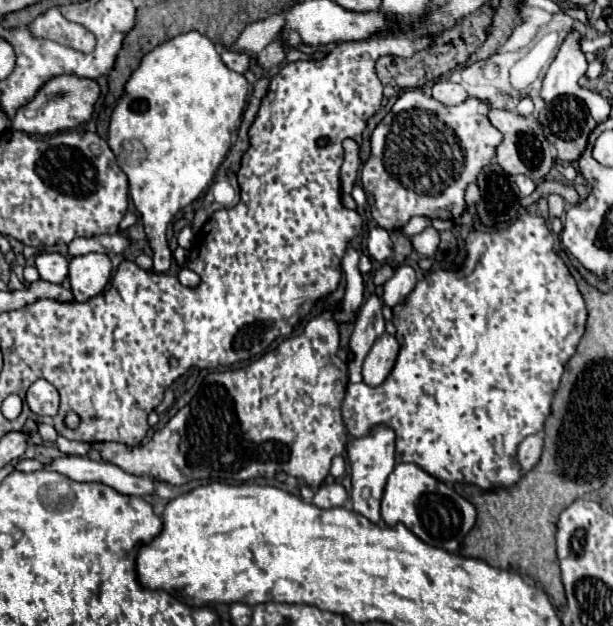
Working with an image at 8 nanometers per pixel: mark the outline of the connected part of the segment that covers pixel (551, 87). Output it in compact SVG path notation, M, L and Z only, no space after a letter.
M572 28L566 40L562 42L554 62L550 64L544 76L544 86L540 90L540 96L546 102L562 94L578 94L580 90L578 80L580 76L586 74L586 68L588 68L584 52L580 50L580 40L582 40L582 34L576 28Z

